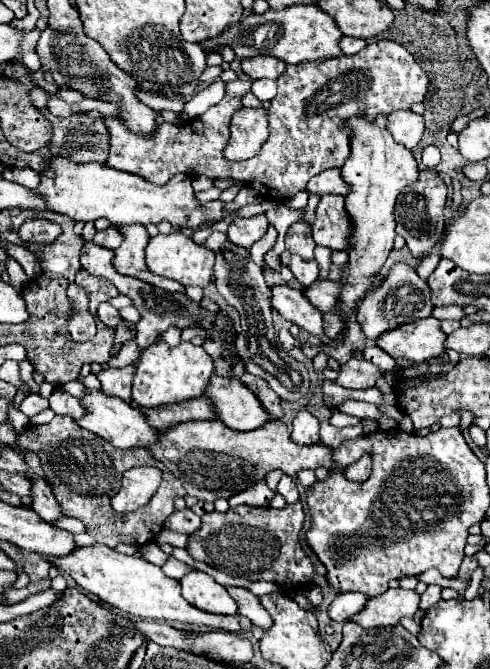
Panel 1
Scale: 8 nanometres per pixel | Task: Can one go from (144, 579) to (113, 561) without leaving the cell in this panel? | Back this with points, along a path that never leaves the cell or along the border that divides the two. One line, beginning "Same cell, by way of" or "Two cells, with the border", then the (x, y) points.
Same cell, by way of (125, 577)

